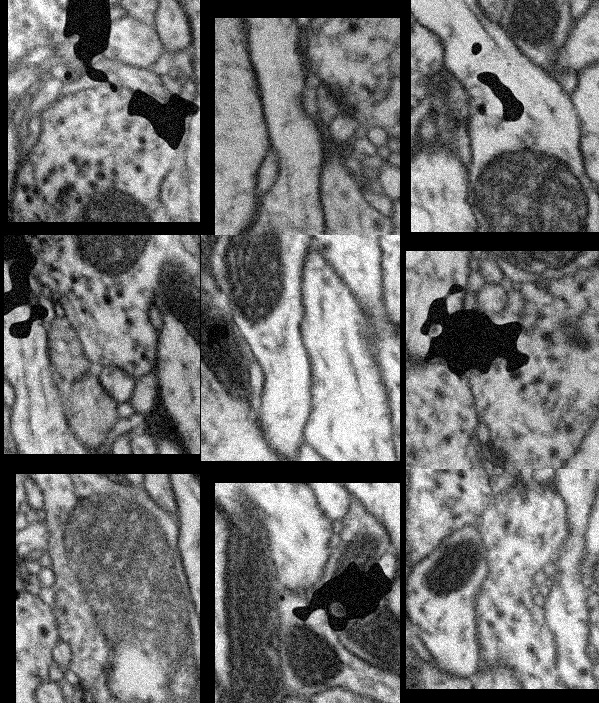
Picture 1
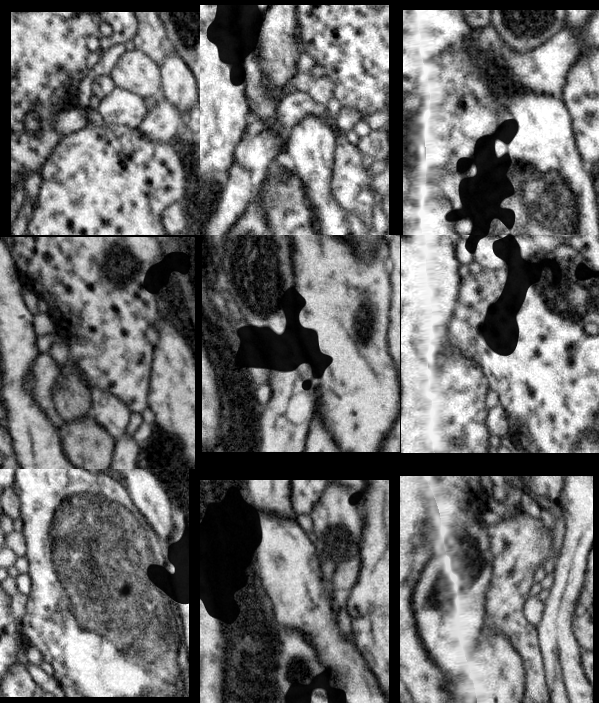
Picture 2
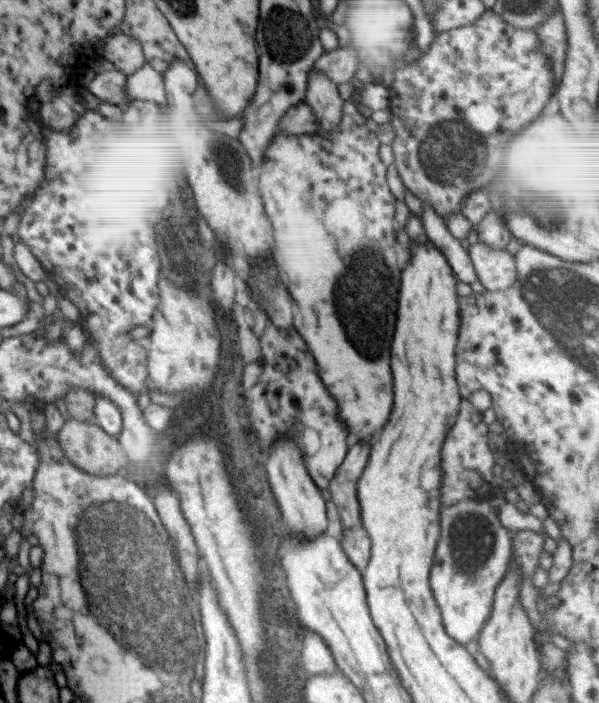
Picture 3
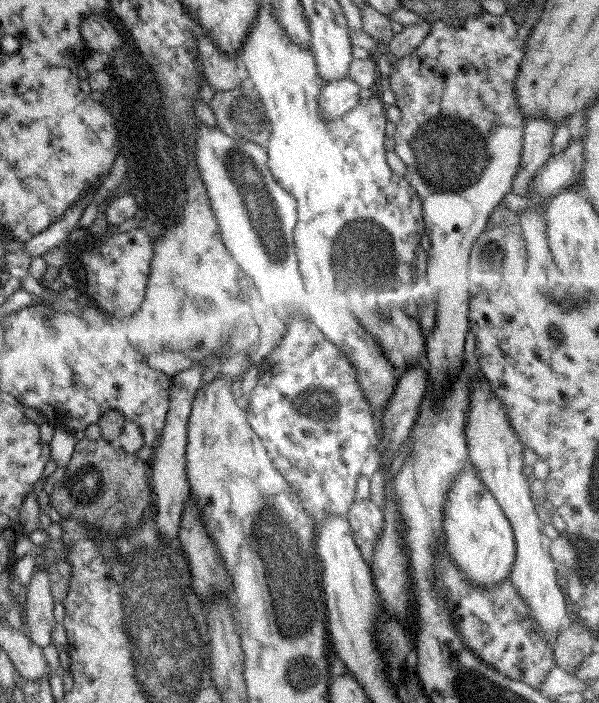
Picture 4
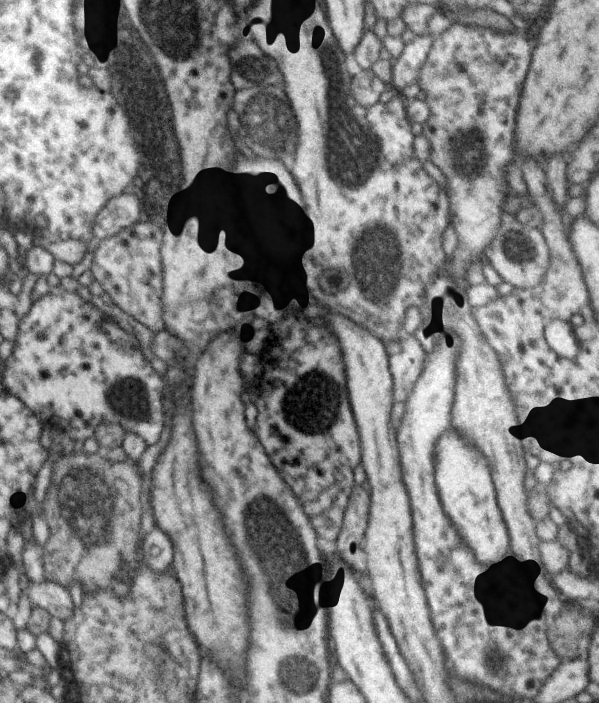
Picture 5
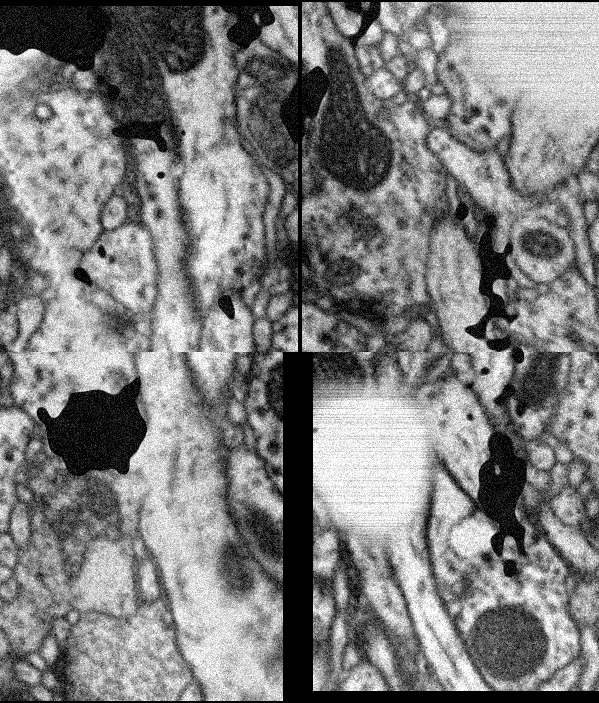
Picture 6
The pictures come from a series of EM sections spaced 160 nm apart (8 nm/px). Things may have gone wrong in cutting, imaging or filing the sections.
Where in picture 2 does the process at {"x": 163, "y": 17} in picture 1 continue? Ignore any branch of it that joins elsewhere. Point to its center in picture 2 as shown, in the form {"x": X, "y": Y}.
{"x": 178, "y": 86}

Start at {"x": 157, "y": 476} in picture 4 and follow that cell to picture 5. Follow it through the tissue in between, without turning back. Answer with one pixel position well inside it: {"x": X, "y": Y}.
{"x": 157, "y": 548}

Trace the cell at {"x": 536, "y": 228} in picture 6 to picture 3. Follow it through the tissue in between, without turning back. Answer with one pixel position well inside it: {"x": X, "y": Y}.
{"x": 496, "y": 269}

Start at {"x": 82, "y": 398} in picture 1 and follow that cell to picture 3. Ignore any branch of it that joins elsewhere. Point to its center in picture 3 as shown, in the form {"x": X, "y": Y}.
{"x": 88, "y": 446}

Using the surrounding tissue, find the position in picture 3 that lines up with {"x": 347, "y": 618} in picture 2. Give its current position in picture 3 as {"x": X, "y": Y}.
{"x": 357, "y": 600}

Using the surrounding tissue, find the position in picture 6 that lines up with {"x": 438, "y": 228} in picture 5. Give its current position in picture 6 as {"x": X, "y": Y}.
{"x": 437, "y": 224}

